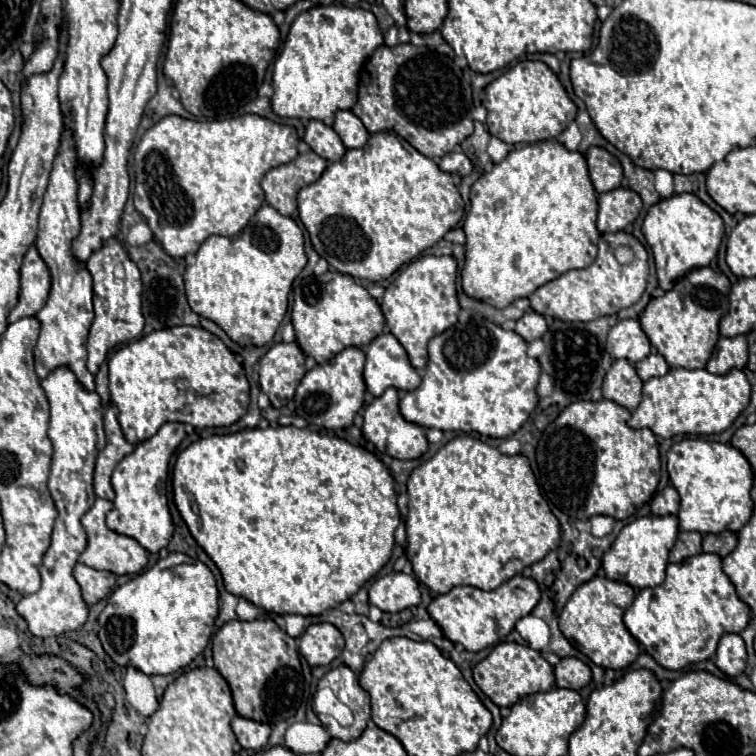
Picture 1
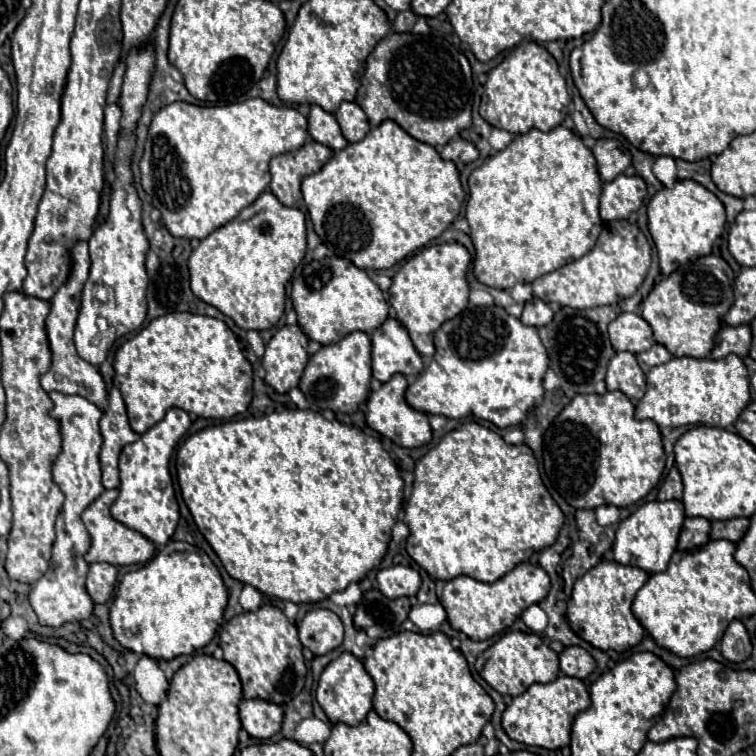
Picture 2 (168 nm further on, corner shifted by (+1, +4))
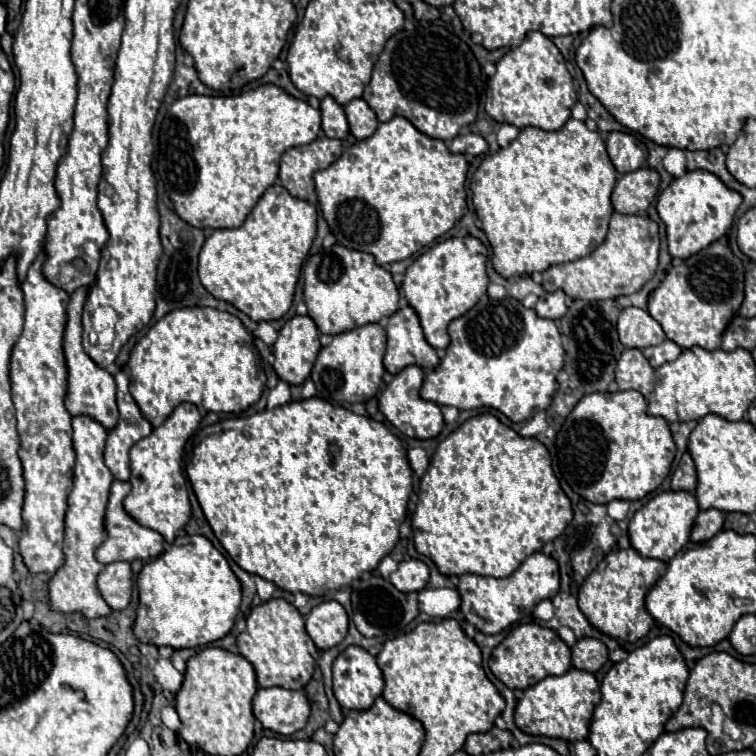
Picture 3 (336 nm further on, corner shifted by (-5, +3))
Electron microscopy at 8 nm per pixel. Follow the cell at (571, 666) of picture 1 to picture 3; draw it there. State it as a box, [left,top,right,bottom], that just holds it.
[571,638,609,672]

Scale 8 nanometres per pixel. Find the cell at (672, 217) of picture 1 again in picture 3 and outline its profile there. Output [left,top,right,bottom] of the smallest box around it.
[657,170,741,258]

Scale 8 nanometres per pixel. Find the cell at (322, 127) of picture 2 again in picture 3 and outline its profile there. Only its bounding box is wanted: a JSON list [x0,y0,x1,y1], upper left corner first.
[321,96,349,140]

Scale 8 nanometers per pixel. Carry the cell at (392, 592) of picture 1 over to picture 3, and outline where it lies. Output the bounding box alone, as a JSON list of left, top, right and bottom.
[389,560,429,592]

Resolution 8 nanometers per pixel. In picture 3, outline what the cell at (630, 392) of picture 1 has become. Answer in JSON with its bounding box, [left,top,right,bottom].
[615,348,655,398]

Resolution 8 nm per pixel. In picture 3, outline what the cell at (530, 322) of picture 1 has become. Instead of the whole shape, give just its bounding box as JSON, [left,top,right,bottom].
[535,290,567,320]

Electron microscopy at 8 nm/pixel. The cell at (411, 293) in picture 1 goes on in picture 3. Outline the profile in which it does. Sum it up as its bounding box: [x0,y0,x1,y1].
[401,236,489,348]

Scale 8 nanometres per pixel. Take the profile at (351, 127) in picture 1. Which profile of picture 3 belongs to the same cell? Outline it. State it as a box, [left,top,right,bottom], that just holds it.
[345,98,379,140]

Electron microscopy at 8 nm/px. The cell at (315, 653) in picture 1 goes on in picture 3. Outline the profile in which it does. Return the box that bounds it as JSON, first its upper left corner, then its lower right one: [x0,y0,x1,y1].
[305,600,347,650]

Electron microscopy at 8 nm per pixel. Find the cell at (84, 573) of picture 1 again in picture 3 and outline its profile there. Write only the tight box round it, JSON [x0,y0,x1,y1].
[97,562,131,610]

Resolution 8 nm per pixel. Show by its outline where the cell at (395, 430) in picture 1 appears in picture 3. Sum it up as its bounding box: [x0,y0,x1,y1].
[379,366,445,440]

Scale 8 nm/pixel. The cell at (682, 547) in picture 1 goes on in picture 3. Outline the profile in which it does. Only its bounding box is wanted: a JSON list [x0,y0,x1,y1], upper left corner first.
[691,510,725,544]

